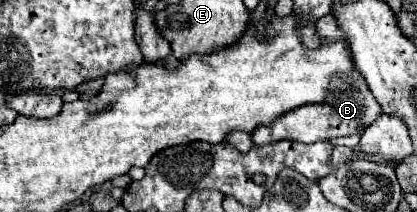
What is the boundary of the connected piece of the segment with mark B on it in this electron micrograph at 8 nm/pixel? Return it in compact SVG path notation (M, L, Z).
M355 67L353 73L349 75L332 78L328 95L323 103L306 104L297 109L291 109L291 113L283 113L281 117L277 117L277 121L271 121L269 125L259 125L251 133L251 137L255 145L267 145L267 143L281 141L281 139L315 143L315 141L331 139L331 137L357 135L363 125L371 125L379 115L381 115L381 105L377 103L363 75Z

